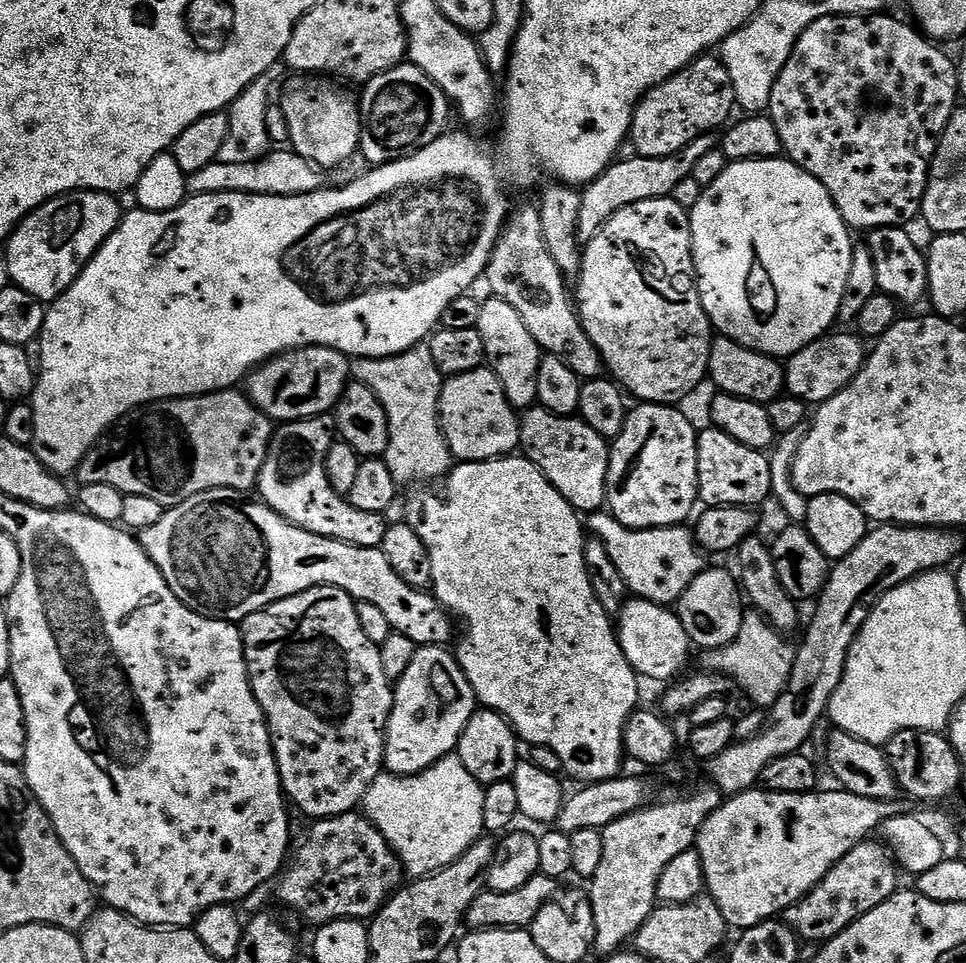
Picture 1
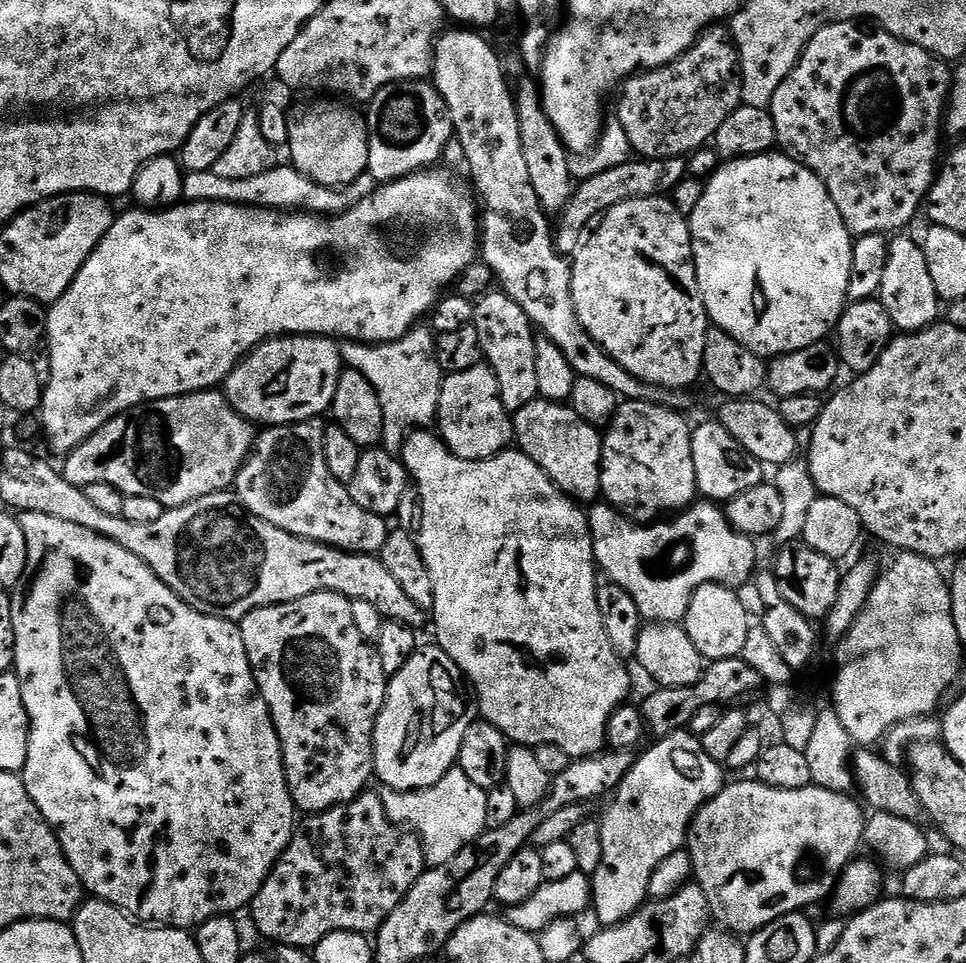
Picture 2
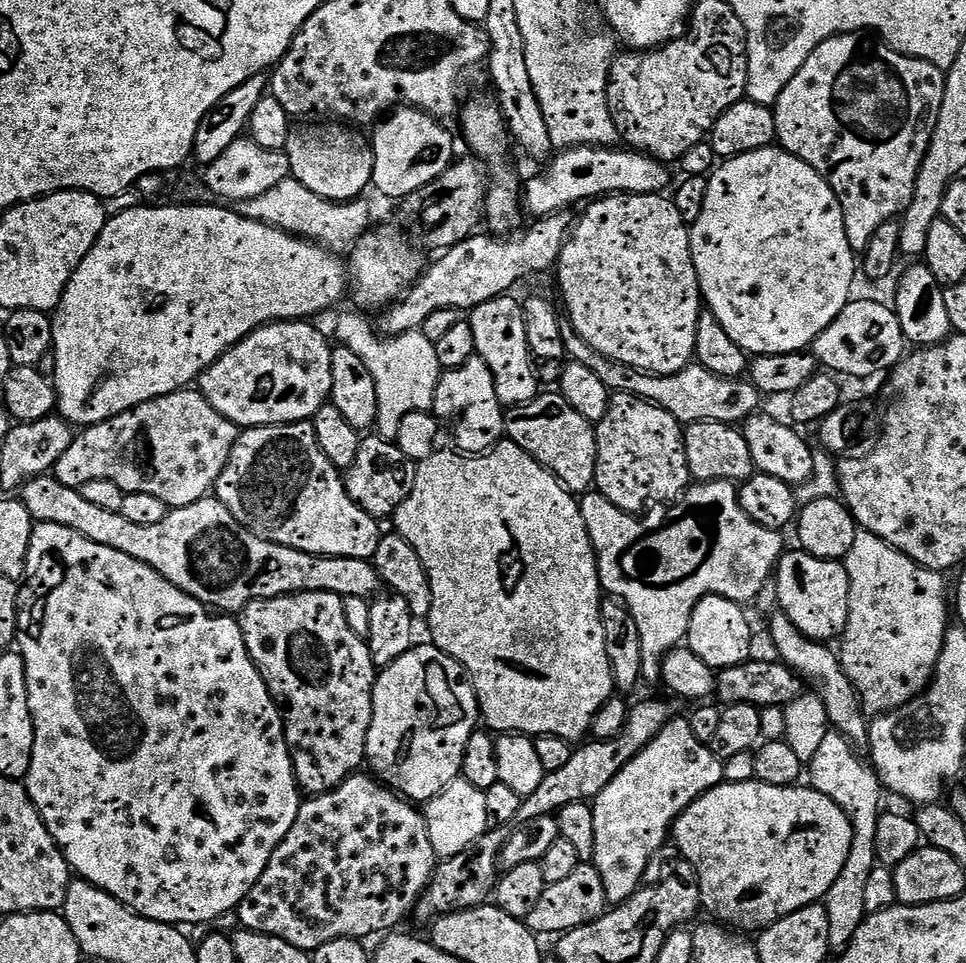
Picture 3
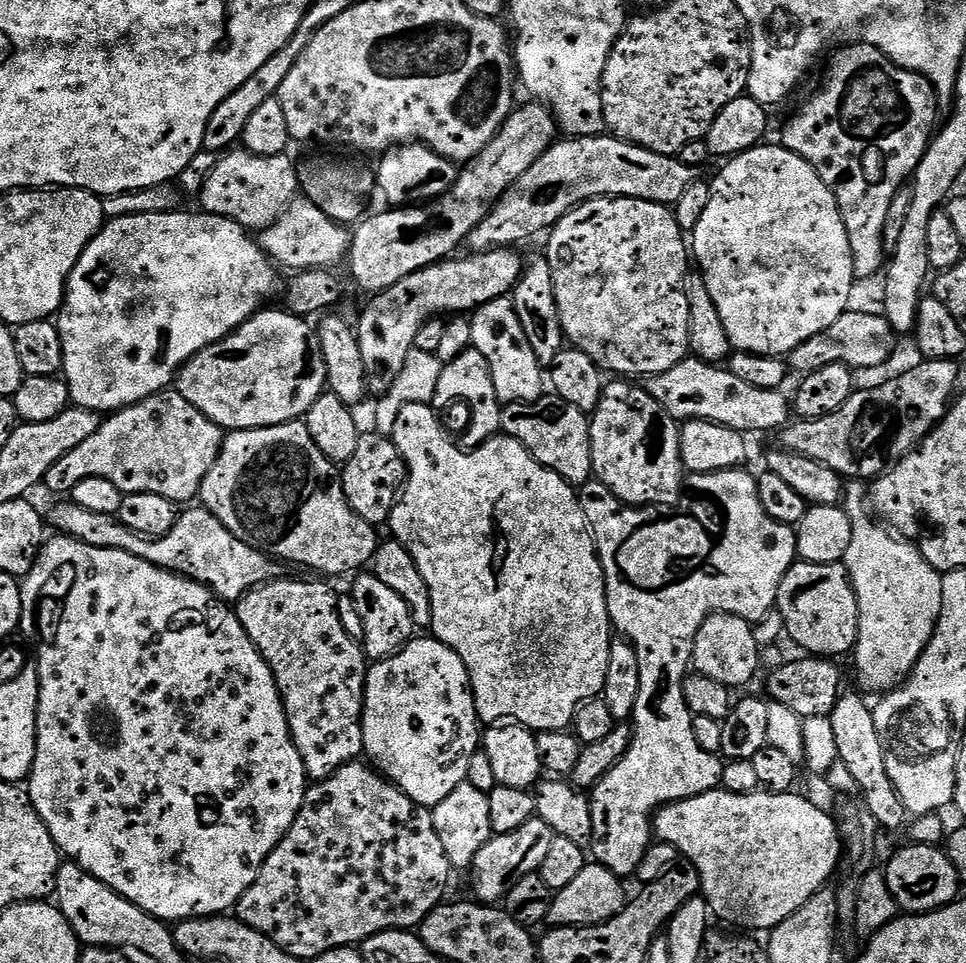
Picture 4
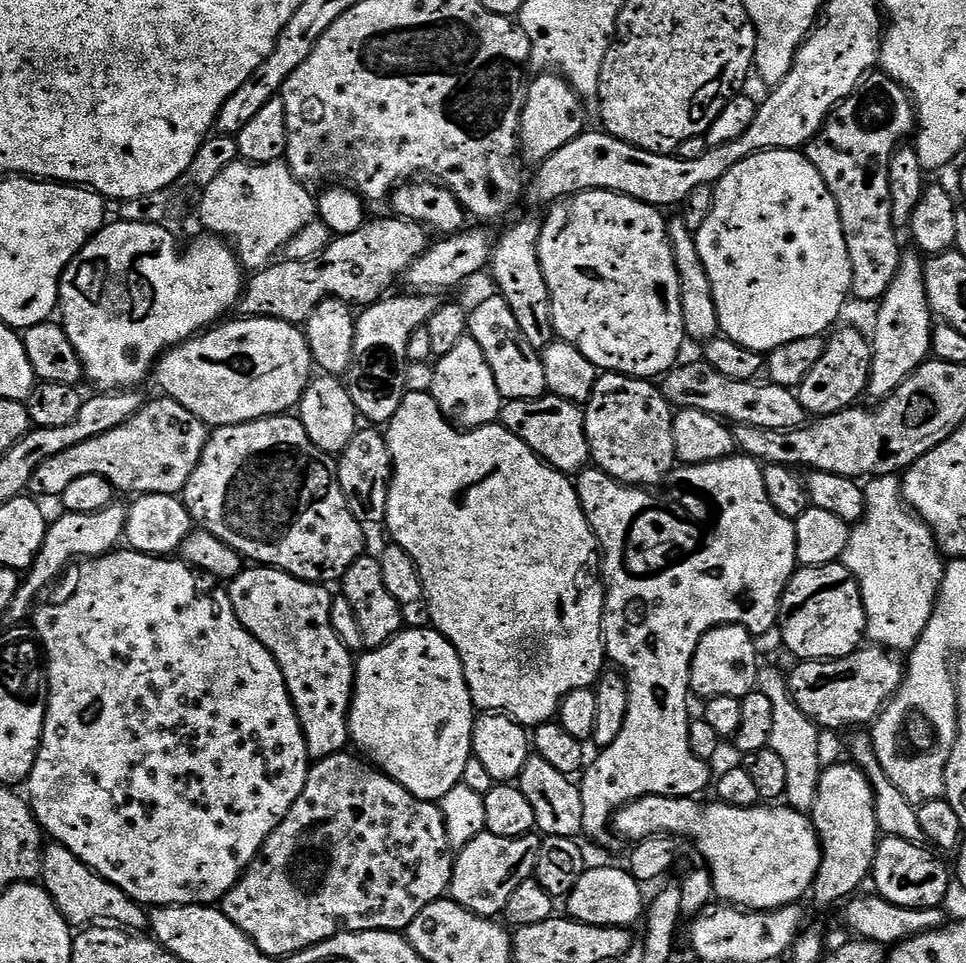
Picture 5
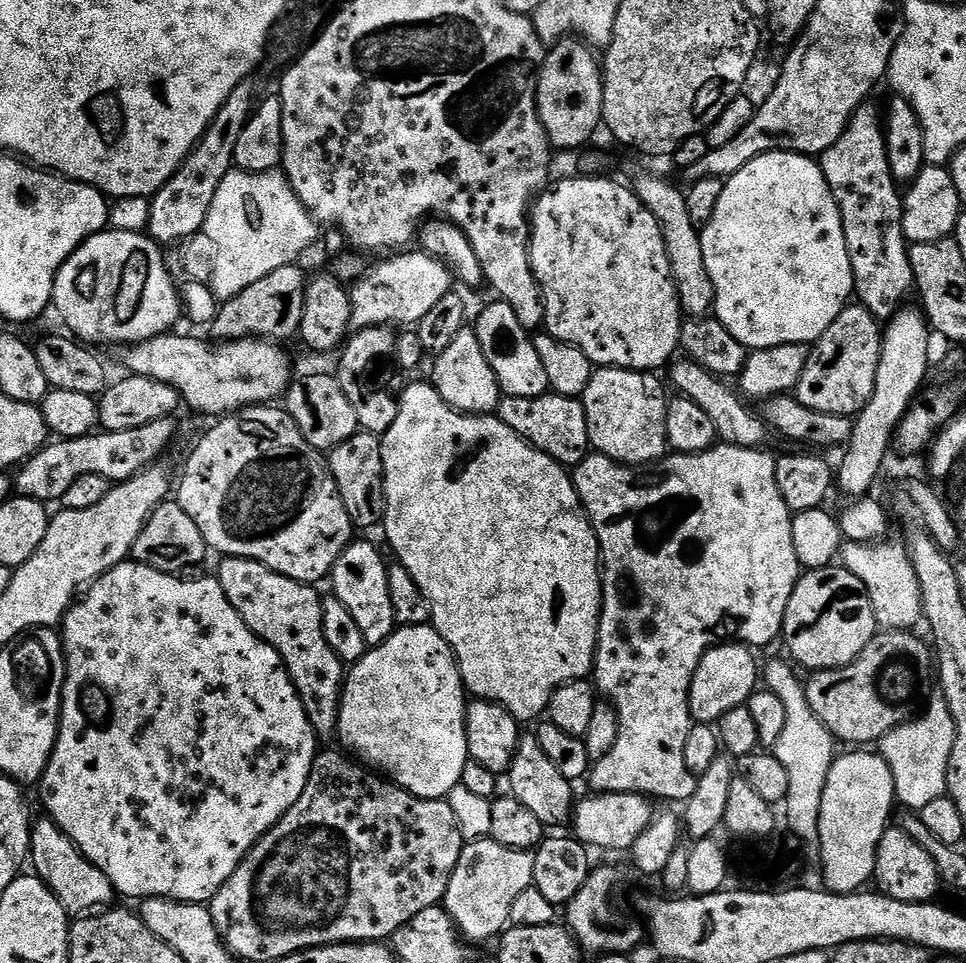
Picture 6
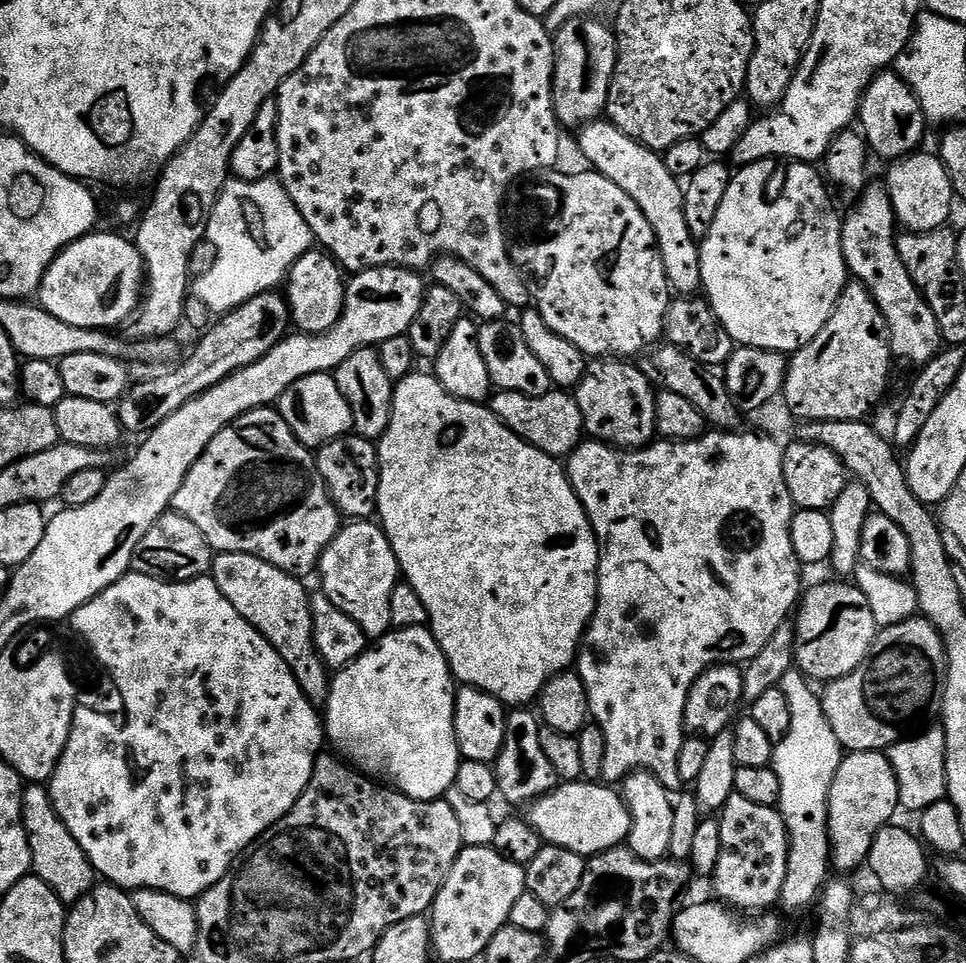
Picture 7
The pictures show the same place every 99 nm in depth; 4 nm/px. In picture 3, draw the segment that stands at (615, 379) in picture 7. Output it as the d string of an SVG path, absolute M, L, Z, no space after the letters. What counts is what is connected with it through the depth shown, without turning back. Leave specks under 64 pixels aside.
M618 392L612 397L606 418L595 425L595 430L598 458L594 488L614 506L640 514L649 506L664 506L684 495L690 484L684 428L669 412L649 400Z

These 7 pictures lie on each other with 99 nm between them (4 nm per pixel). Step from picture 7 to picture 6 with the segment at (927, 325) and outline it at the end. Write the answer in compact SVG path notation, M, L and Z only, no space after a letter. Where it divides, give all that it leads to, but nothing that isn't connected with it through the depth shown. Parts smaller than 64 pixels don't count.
M865 102L852 114L848 129L826 151L820 153L818 163L824 171L826 182L834 194L842 214L842 226L846 238L846 250L850 254L850 266L854 274L854 293L859 307L864 308L881 322L896 315L908 295L913 295L914 281L908 257L909 243L904 238L904 205L896 180L892 177L890 162L886 158L886 142L881 120L882 112Z

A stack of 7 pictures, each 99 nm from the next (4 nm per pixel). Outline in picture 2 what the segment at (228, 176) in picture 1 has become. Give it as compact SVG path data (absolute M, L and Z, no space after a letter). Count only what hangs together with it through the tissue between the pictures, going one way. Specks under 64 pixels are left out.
M288 162L246 178L218 178L218 174L212 171L184 173L184 200L189 204L211 200L214 204L247 204L250 208L303 210L309 214L345 212L347 208L362 202L362 198L369 196L377 187L377 180L366 171L344 188L327 188L306 178L306 174Z

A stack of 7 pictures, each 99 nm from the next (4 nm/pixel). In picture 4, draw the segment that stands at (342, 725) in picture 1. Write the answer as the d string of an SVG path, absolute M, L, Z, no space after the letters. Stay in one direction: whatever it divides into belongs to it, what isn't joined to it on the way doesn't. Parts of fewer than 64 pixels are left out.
M281 578L254 588L235 601L234 611L242 630L254 642L262 658L270 666L284 701L284 713L294 746L302 758L309 781L330 778L342 766L359 761L364 751L362 714L364 713L364 683L370 667L363 647L346 634L342 618L338 618L338 596L332 593L331 583L307 584L304 580Z

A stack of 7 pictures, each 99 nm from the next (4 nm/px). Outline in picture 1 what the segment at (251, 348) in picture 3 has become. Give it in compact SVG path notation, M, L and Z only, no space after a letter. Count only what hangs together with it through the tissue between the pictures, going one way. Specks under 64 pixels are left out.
M297 348L261 364L247 377L247 395L274 422L306 420L331 413L350 383L350 360L333 348Z

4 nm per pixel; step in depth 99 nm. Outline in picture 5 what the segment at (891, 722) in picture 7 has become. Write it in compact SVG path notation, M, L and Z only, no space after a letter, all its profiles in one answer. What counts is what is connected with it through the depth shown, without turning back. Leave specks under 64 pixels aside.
M864 646L837 660L805 660L787 673L788 692L821 730L856 730L868 726L900 690L906 671L901 653Z

